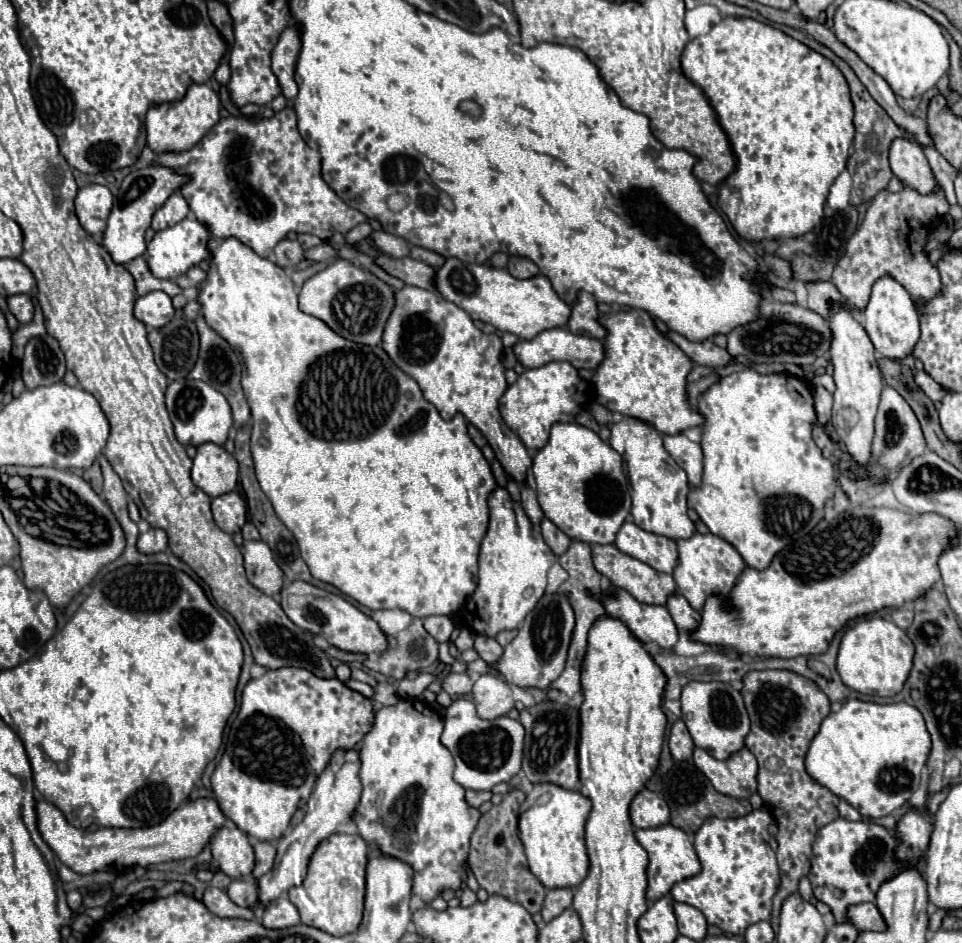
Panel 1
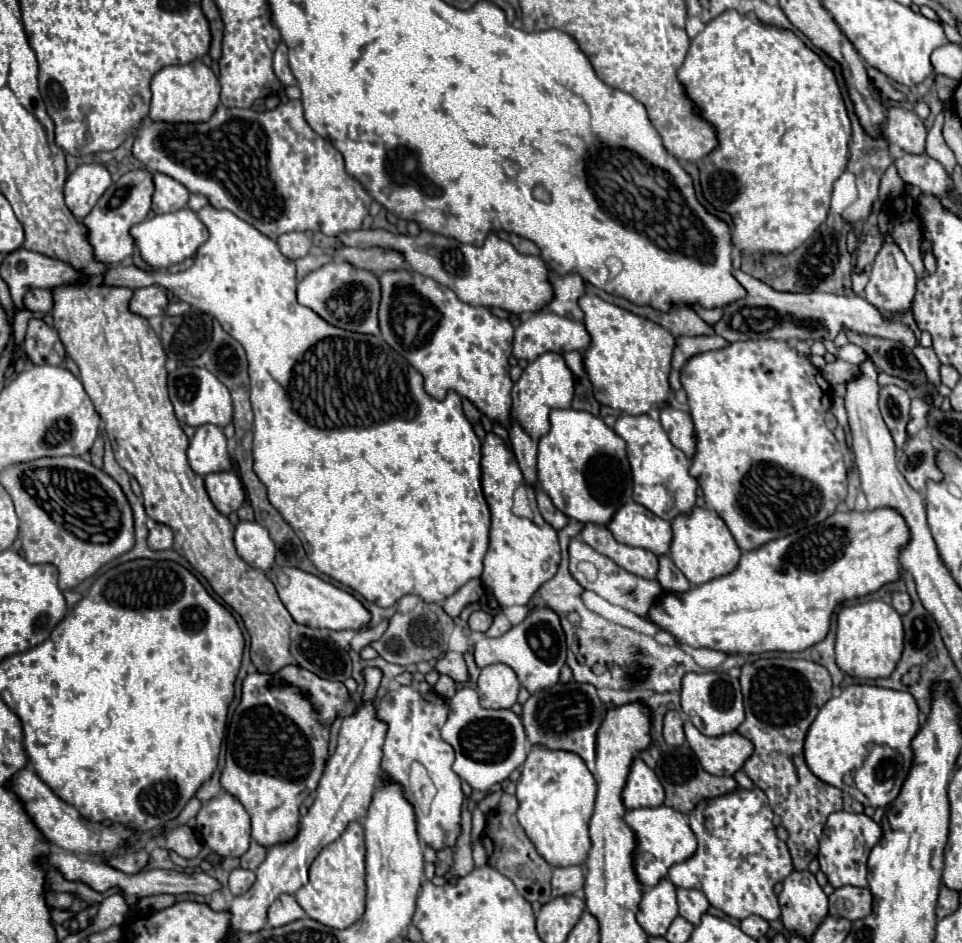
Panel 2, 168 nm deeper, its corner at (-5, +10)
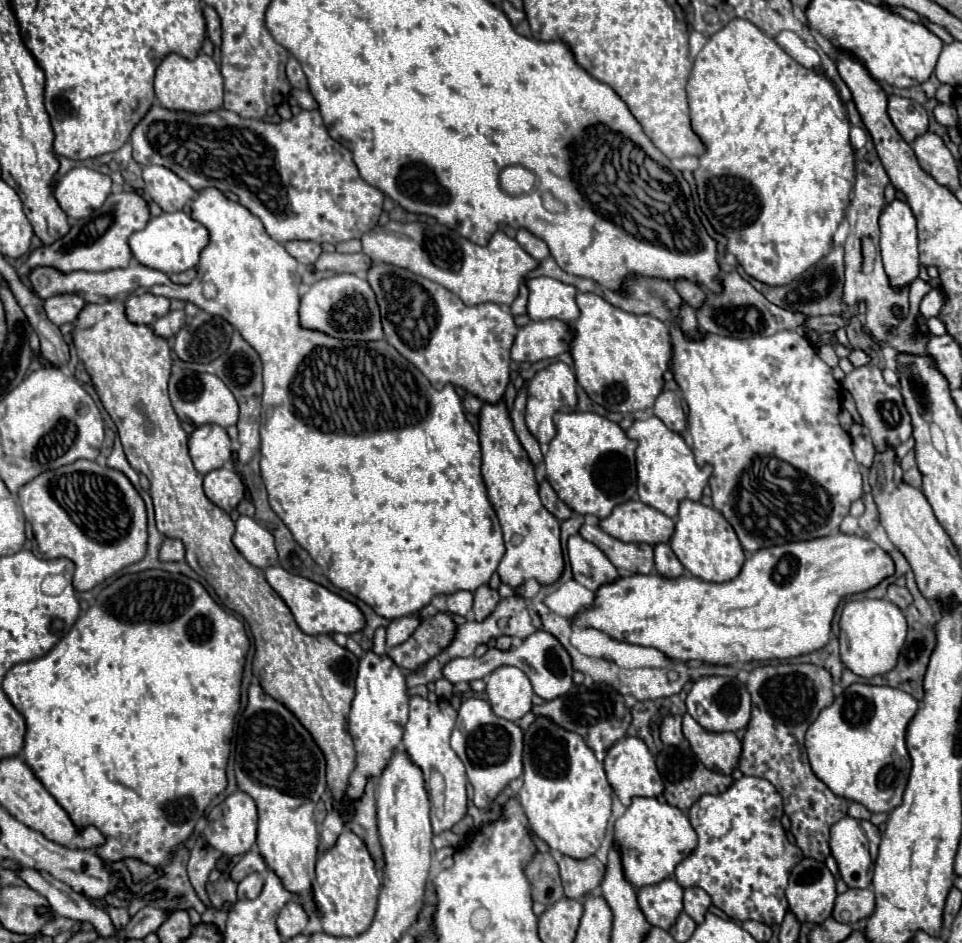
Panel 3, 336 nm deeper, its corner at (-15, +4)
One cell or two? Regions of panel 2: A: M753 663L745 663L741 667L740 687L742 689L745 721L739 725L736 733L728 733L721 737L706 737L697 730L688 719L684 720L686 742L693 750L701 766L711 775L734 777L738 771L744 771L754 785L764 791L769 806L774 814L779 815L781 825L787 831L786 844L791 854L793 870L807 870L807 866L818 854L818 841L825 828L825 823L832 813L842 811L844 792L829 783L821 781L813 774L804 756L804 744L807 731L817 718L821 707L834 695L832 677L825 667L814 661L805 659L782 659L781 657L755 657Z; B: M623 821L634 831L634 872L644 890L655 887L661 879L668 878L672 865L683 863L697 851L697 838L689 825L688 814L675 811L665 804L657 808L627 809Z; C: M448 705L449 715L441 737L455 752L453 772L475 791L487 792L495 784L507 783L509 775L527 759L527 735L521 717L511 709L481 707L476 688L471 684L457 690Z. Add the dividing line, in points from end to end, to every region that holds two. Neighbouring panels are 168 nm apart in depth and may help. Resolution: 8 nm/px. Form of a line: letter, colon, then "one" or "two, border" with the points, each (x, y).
A: two, border (736, 732), (747, 738), (753, 746), (752, 753), (744, 761), (742, 770)
B: one
C: one

